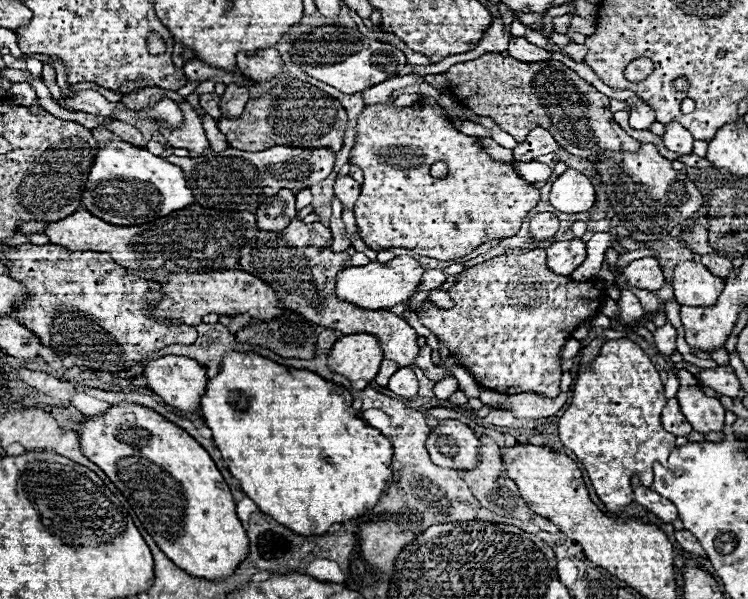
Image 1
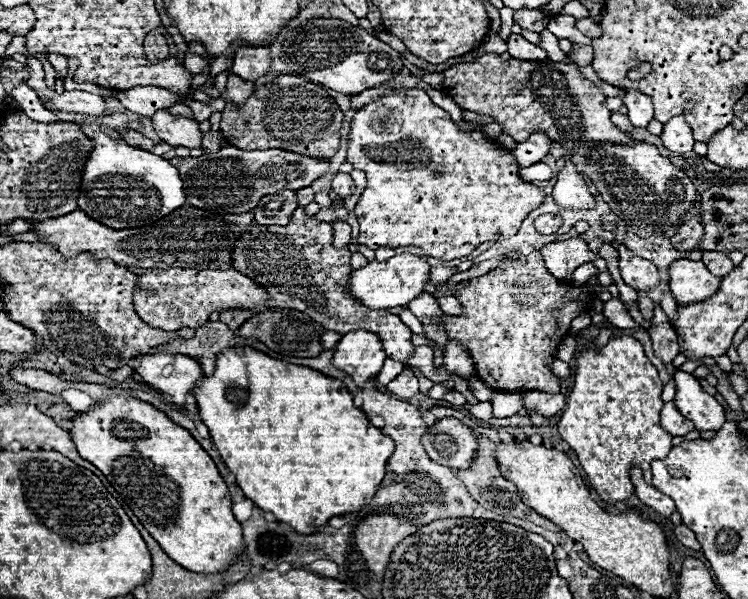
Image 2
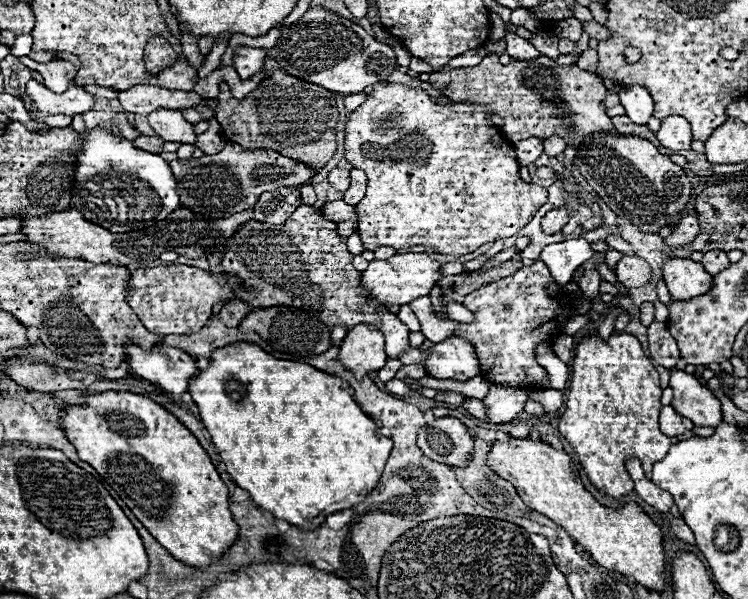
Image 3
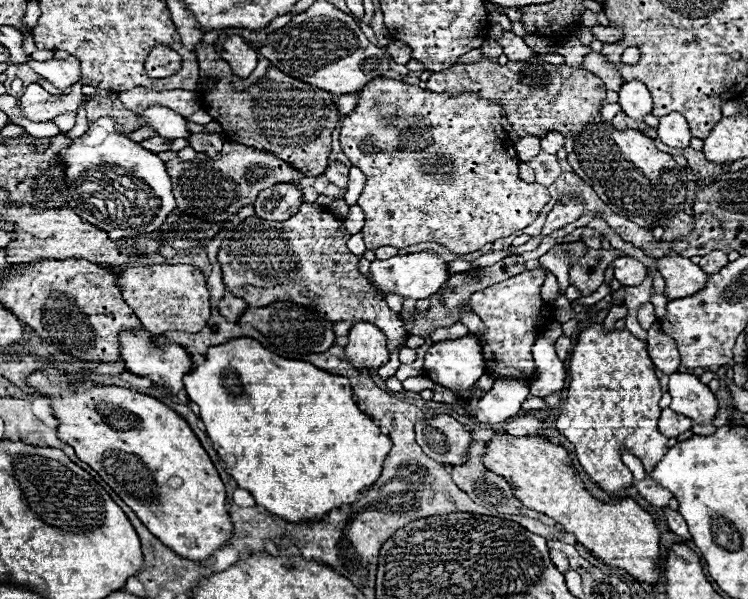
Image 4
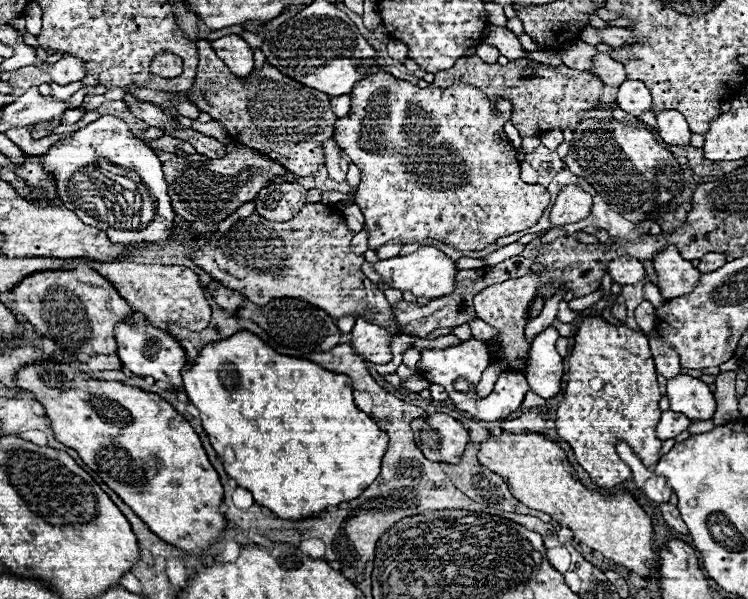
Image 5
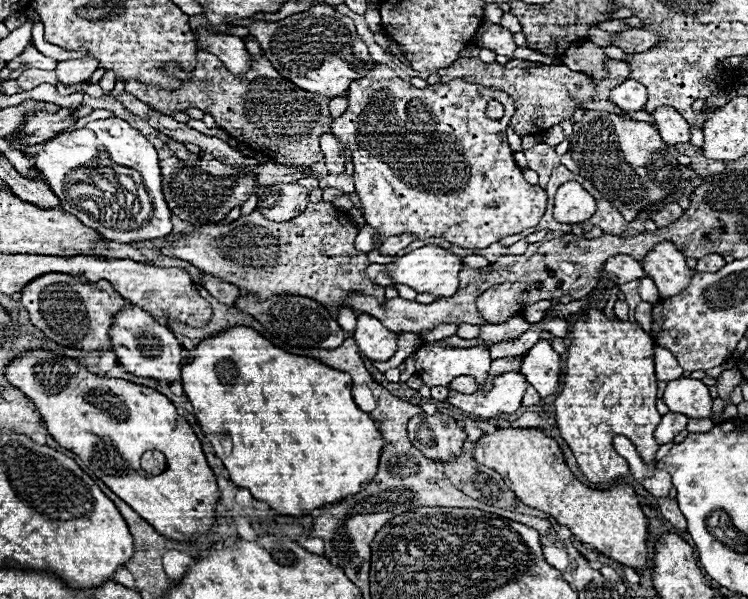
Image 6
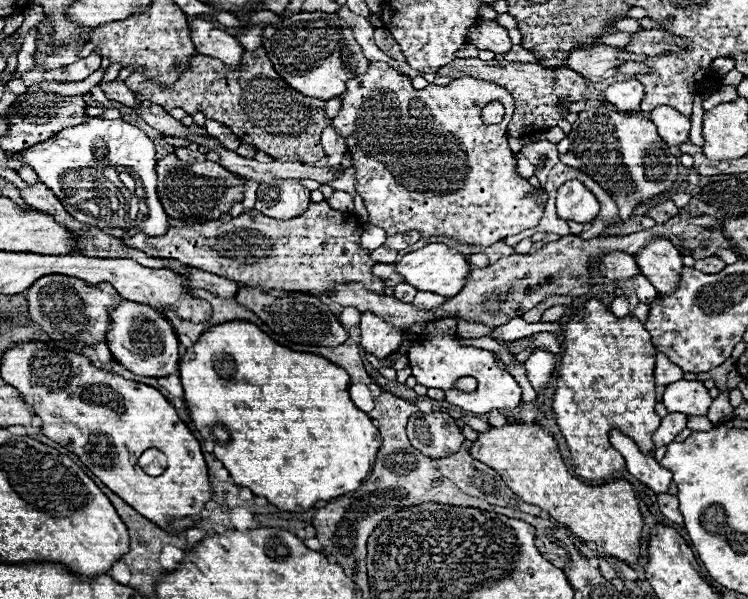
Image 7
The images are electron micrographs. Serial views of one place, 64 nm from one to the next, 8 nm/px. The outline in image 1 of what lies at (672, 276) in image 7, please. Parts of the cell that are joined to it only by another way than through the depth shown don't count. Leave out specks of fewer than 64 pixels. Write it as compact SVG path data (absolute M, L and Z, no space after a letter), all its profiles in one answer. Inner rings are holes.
M682 260L674 266L672 286L674 298L682 306L712 306L724 288L724 280L710 274L700 262Z

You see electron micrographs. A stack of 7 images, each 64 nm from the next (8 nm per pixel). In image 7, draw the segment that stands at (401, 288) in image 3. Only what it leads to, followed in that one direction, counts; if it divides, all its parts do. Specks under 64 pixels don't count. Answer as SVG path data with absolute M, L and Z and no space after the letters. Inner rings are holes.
M428 244L416 252L410 252L402 258L402 262L396 264L396 272L404 276L404 280L414 286L416 290L424 290L424 292L434 292L440 296L456 296L464 284L466 284L466 276L470 274L470 262L468 258L458 252L456 248L450 248L446 244Z

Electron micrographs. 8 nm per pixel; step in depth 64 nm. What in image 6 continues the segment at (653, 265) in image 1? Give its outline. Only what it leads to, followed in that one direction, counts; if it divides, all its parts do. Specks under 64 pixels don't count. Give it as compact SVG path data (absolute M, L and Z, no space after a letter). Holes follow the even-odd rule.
M616 254L612 258L608 258L602 266L604 274L614 280L616 284L624 284L624 282L632 282L632 280L640 280L644 278L644 270L642 264L638 260L634 260L628 254Z

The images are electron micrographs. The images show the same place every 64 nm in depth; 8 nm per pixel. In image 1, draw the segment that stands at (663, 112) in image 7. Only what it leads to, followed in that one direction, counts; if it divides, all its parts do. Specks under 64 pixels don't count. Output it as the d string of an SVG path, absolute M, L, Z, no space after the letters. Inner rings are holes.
M670 122L666 124L666 132L664 132L664 144L668 150L678 152L678 154L690 154L692 152L692 134L680 124L680 122Z

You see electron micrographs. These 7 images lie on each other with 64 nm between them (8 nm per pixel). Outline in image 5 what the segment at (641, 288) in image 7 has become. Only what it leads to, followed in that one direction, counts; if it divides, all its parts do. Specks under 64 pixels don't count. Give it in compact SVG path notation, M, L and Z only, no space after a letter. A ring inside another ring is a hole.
M646 282L646 284L644 284L644 298L646 298L648 302L652 302L652 304L654 304L654 308L658 308L658 306L662 306L662 304L664 304L664 298L660 296L658 286L656 286L656 284L652 284L652 282Z

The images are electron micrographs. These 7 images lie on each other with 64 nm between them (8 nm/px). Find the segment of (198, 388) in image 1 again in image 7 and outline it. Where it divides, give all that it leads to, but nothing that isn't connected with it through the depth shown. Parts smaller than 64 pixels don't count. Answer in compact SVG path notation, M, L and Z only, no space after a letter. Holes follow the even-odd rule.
M120 300L116 308L110 310L110 324L106 332L106 344L122 366L126 366L132 374L148 376L148 378L162 378L174 374L178 370L178 338L172 330L172 324L152 306Z

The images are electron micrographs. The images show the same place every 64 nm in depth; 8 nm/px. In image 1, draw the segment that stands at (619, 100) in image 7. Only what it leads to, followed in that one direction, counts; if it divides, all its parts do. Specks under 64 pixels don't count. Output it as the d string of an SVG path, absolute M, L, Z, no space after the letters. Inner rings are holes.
M632 96L626 100L630 106L630 126L636 130L648 130L656 118L654 118L654 110L638 96Z

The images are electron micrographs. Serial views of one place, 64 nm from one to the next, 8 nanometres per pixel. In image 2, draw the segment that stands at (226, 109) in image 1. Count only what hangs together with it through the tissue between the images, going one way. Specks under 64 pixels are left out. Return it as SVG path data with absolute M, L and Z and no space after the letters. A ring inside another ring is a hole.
M228 82L226 92L236 106L242 106L248 96L254 92L254 82Z

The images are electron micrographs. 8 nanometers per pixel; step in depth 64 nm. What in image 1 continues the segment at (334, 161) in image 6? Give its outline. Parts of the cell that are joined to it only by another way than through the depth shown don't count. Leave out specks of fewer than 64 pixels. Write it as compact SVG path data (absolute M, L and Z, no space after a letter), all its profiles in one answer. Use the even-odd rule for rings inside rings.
M338 176L334 184L334 192L336 192L336 198L342 200L344 208L354 208L354 202L360 194L360 184L350 176Z

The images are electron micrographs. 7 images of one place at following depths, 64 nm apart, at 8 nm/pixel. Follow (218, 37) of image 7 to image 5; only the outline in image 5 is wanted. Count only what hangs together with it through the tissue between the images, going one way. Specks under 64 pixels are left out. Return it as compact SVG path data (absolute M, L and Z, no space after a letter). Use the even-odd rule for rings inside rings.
M222 36L218 40L210 40L210 46L214 48L216 56L230 68L232 74L248 76L254 70L252 48L244 42L242 36Z

